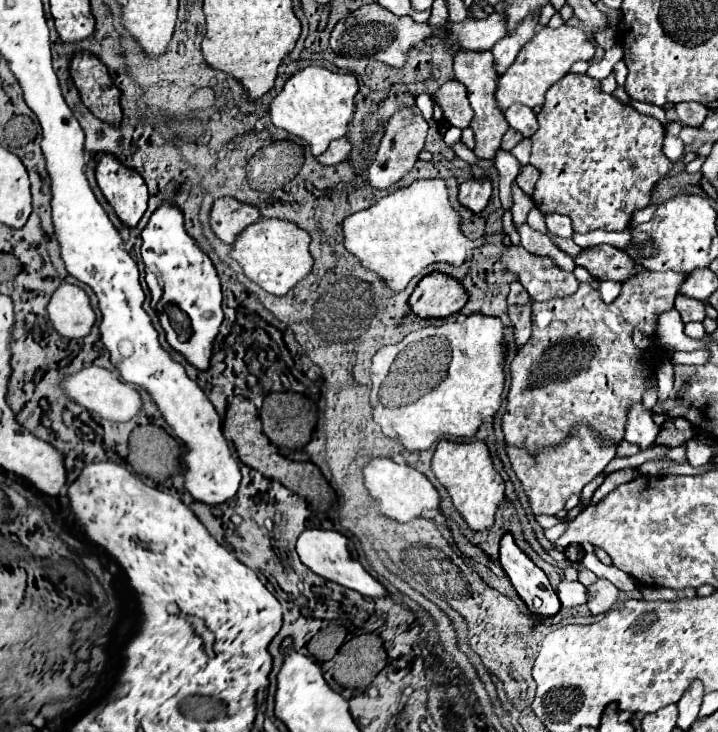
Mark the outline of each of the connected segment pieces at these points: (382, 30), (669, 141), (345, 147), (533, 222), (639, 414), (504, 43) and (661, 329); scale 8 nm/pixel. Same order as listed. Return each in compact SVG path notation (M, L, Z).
M378 2L372 4L364 4L358 10L354 10L350 16L346 16L344 20L340 20L330 36L330 48L340 54L340 56L348 56L348 58L372 58L372 60L380 60L386 66L392 68L402 68L408 52L418 44L424 42L428 38L434 36L444 36L448 34L448 26L452 26L450 20L446 20L442 26L432 26L430 22L416 22L412 16L396 16L390 10L382 8Z
M666 136L664 138L664 154L670 162L680 162L684 158L684 144L676 136Z
M340 138L340 140L334 140L330 144L330 148L322 156L318 156L318 162L320 164L326 164L326 166L340 164L340 162L344 162L350 156L350 152L352 152L350 140L348 138Z
M534 206L534 208L532 208L532 210L529 212L527 222L533 229L541 233L548 233L544 214L542 214L536 206Z
M634 404L628 414L624 440L636 444L640 450L648 450L656 446L658 434L660 434L660 426L654 422L652 412L646 412L642 404Z
M538 12L528 14L520 26L516 26L516 30L512 30L512 34L506 34L500 42L496 42L496 46L492 48L494 54L494 64L496 64L496 72L504 74L506 68L514 62L516 54L520 52L520 48L534 36L536 26L538 26Z
M675 308L658 318L656 340L660 346L664 346L668 350L698 350L698 348L702 348L702 340L692 340L684 334L684 322Z

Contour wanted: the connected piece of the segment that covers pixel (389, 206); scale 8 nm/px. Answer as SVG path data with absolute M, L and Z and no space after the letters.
M442 178L414 180L410 186L398 188L392 194L380 198L370 208L348 216L344 220L344 244L356 258L362 260L368 270L378 272L382 280L394 290L404 290L414 276L418 276L426 266L434 262L450 262L460 266L474 248L474 242L462 232L462 216L450 206L446 180Z

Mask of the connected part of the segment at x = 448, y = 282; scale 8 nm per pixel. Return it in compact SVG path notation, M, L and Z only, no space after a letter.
M432 272L420 280L410 296L412 310L422 318L444 318L458 312L468 302L468 290L460 286L460 280Z

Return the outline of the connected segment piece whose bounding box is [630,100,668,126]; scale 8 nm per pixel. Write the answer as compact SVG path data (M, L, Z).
M631 100L631 106L638 112L653 116L658 119L664 126L668 123L666 118L665 110L662 107L658 107L652 104L638 102L636 100Z

